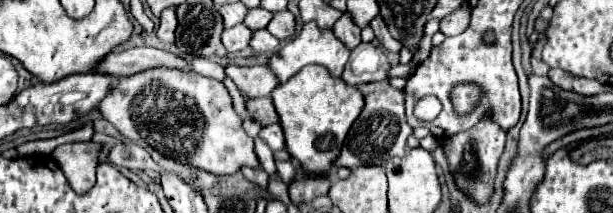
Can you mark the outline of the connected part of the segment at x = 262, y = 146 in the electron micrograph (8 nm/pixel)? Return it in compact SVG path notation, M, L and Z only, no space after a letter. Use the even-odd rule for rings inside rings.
M255 137L253 139L253 145L255 145L255 153L259 155L259 163L261 163L261 167L269 173L269 175L273 175L277 169L275 169L275 161L273 161L273 151L267 147L267 143L263 143L259 137Z

